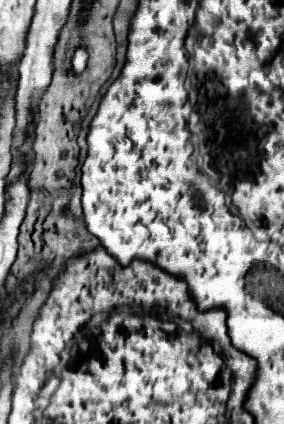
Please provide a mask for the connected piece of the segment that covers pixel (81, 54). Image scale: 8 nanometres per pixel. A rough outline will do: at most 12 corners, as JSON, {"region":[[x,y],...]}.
{"region":[[80,45],[74,49],[70,65],[72,73],[80,75],[86,69],[88,53]]}

